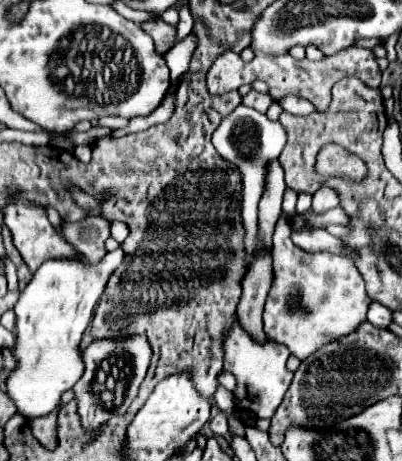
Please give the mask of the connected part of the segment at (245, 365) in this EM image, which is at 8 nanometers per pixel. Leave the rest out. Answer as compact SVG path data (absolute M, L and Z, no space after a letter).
M235 322L229 328L223 348L225 348L223 368L237 378L237 390L235 390L237 406L241 410L253 412L257 418L271 418L293 380L293 372L289 372L285 366L289 358L289 350L271 340L265 344L255 344L239 322Z

